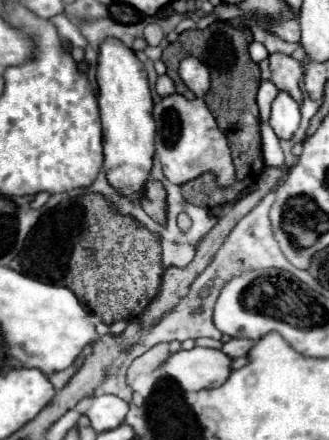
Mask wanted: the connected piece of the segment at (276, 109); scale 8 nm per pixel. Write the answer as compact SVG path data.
M279 91L279 95L271 105L271 119L269 119L277 137L289 139L299 129L299 121L301 121L299 103L287 91Z

